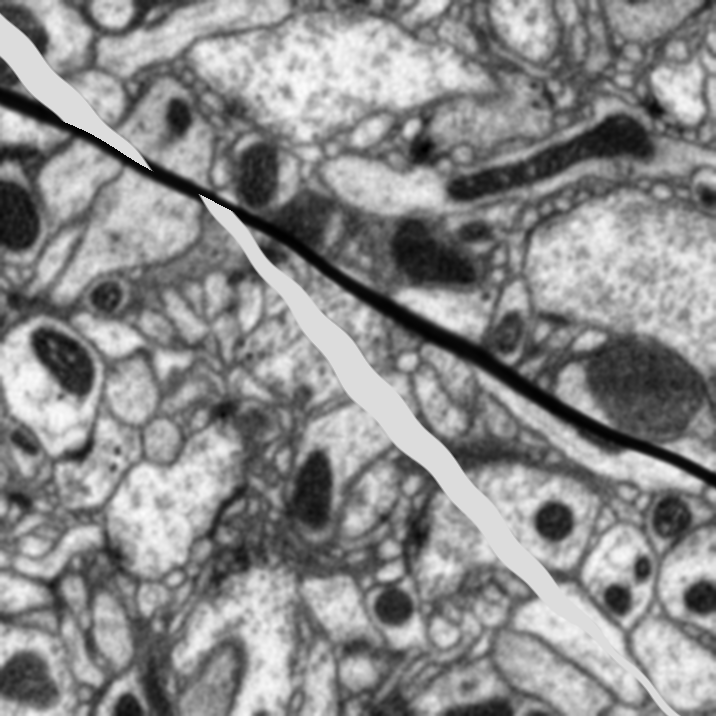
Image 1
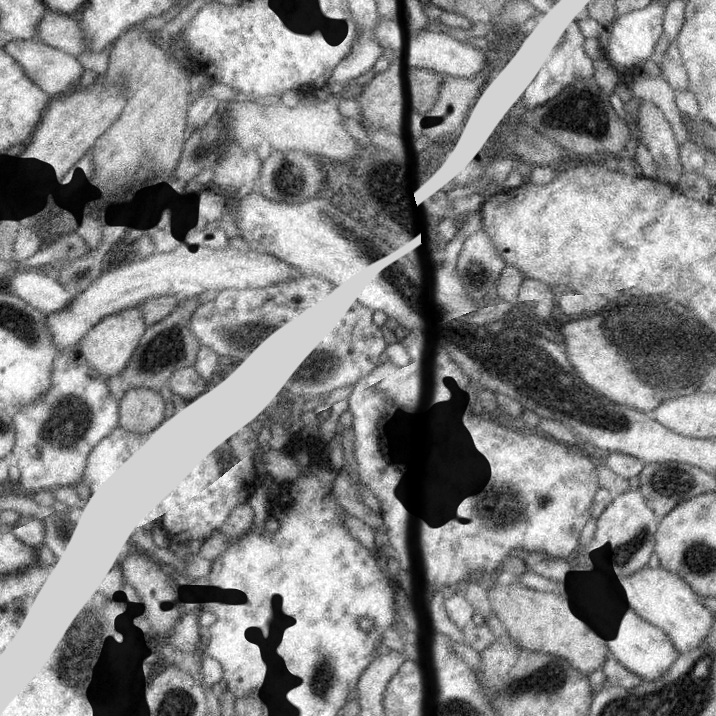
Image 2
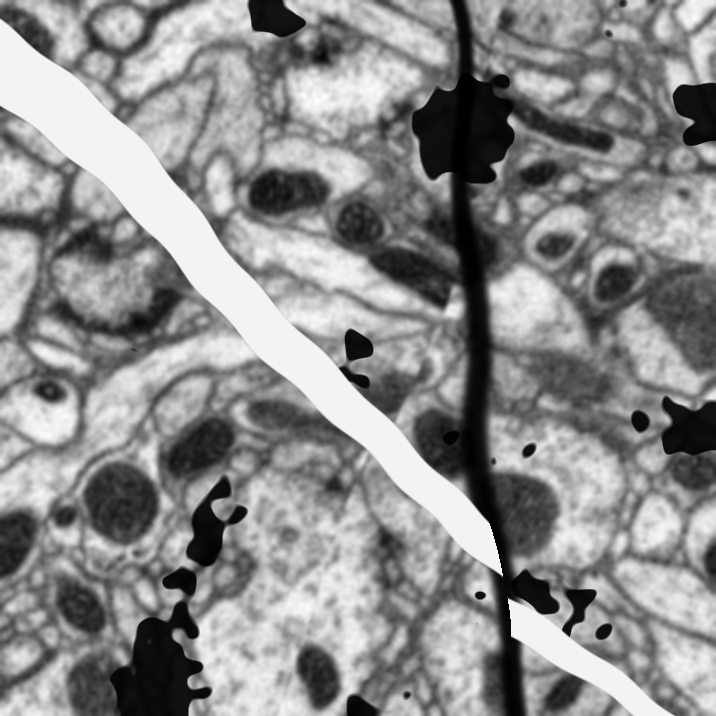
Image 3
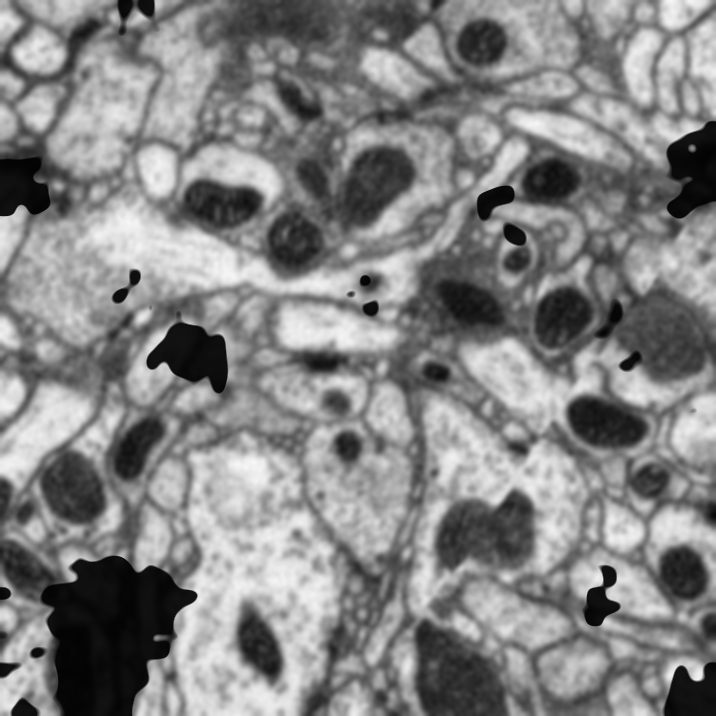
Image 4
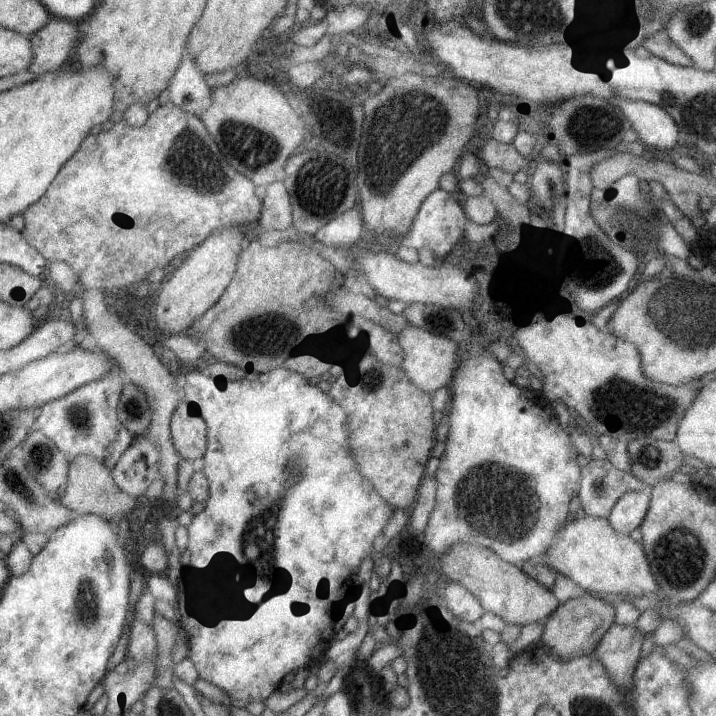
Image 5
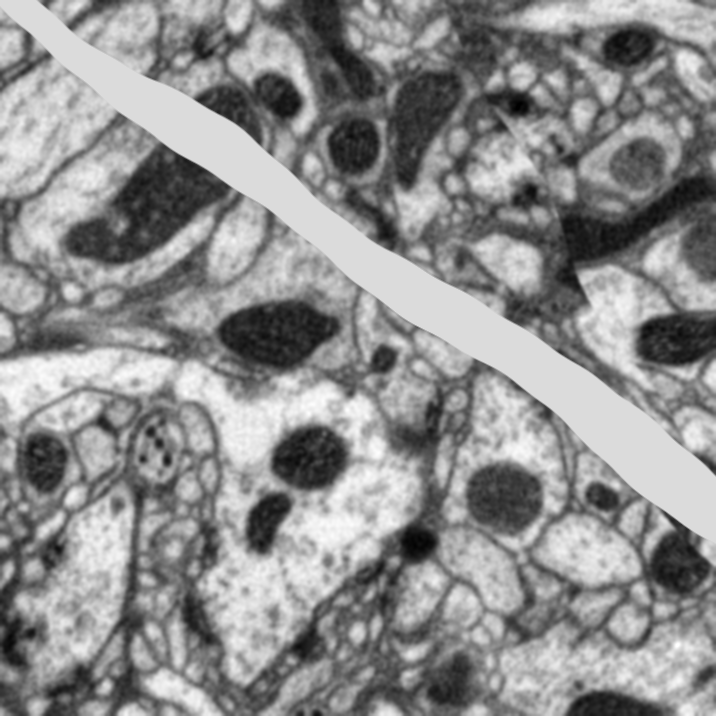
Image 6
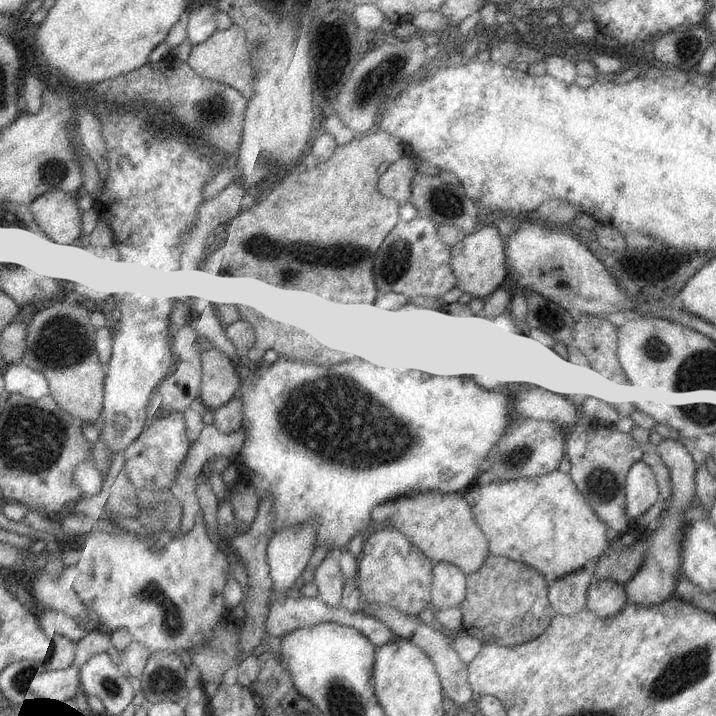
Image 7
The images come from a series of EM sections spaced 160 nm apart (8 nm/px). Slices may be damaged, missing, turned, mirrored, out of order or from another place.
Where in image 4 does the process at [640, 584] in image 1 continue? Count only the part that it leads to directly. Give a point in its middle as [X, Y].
[624, 531]

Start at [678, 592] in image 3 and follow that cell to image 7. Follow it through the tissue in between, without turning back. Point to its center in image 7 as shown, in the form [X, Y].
[542, 521]

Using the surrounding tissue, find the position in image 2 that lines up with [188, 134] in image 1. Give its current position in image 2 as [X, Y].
[148, 99]

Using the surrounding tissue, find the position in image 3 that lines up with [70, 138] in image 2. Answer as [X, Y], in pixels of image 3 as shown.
[95, 216]

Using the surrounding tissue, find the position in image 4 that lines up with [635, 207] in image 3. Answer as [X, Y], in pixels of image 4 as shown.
[579, 248]

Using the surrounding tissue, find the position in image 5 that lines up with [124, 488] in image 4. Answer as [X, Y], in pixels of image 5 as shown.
[142, 426]

